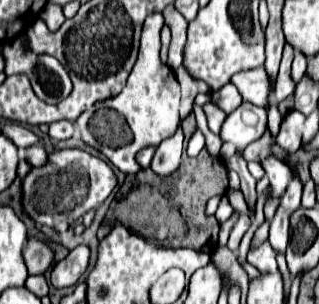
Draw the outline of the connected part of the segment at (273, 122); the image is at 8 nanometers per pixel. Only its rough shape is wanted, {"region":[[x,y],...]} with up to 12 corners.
{"region":[[276,103],[268,107],[268,129],[272,137],[278,135],[282,117]]}

